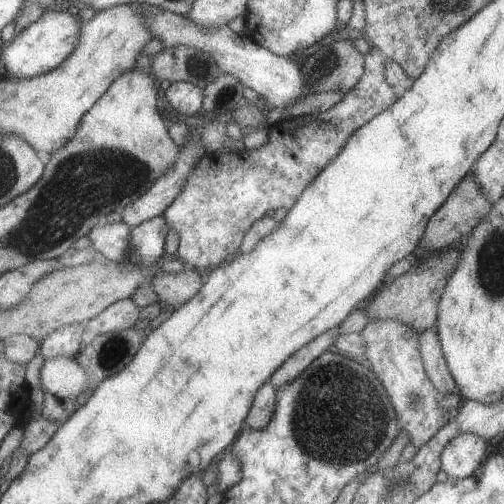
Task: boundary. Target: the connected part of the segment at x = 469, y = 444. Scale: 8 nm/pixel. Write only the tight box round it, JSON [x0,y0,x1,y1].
[441,433,487,478]

